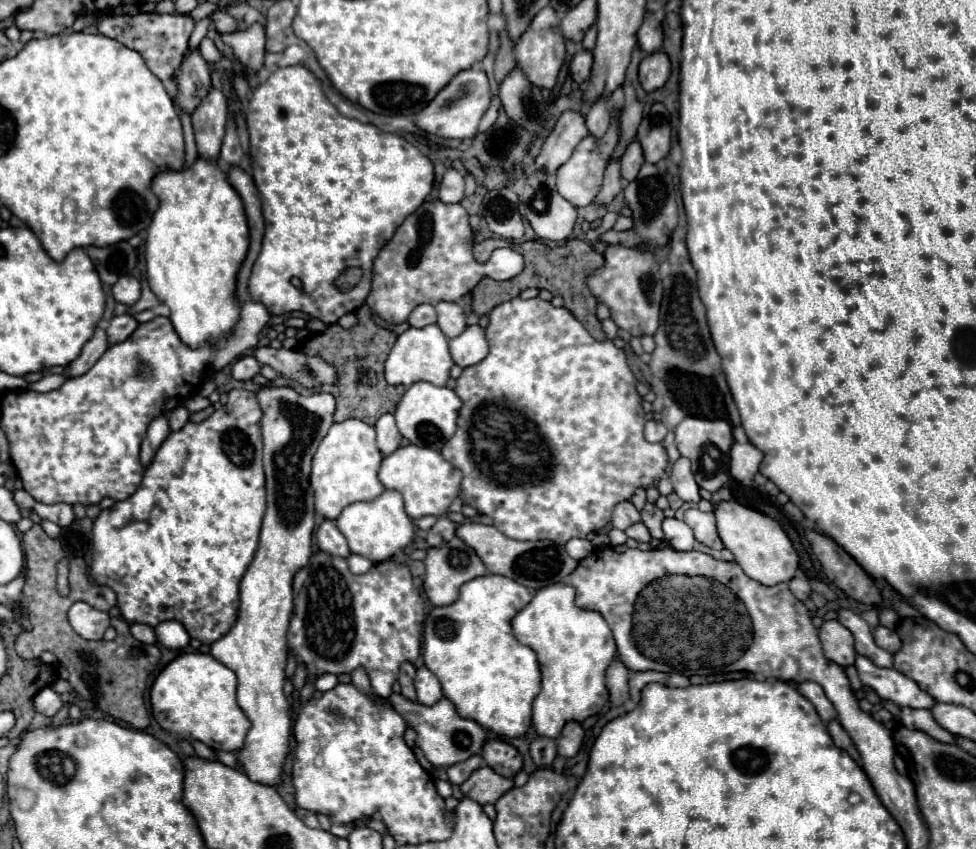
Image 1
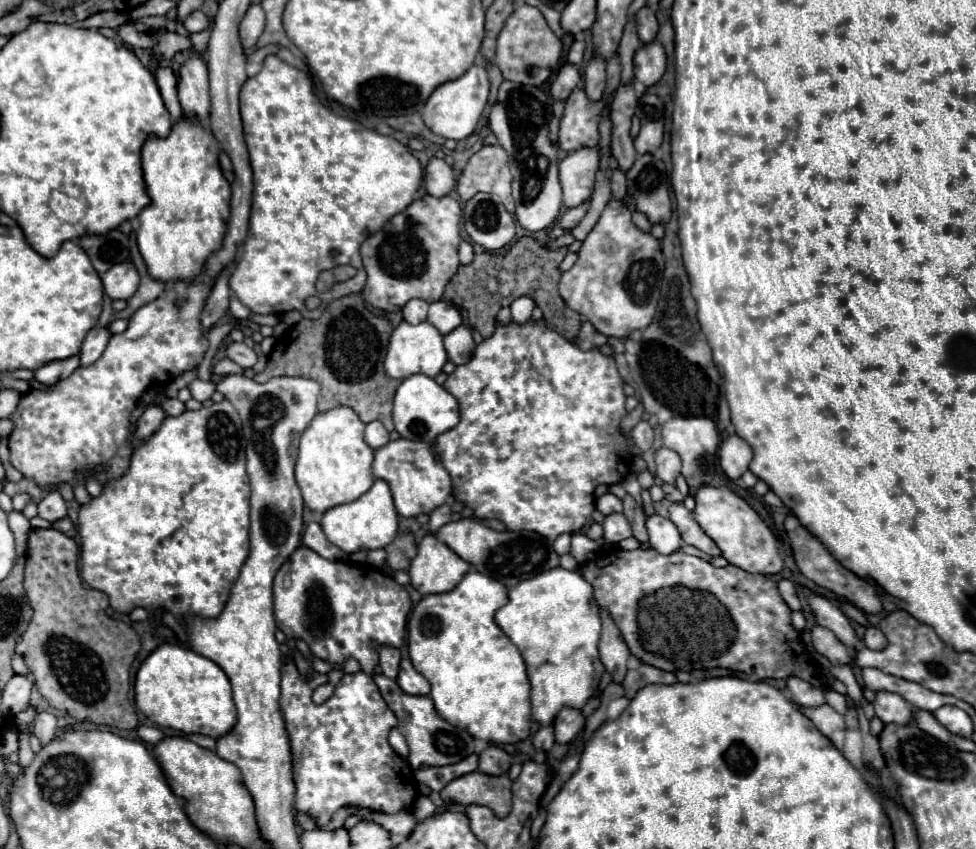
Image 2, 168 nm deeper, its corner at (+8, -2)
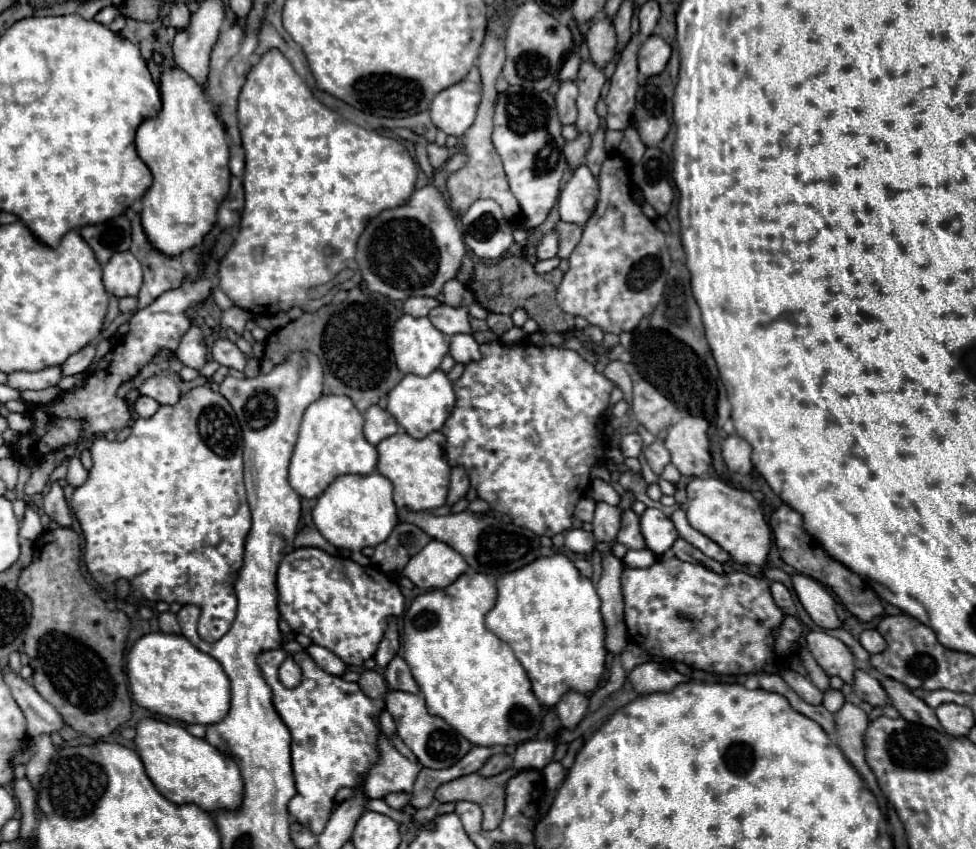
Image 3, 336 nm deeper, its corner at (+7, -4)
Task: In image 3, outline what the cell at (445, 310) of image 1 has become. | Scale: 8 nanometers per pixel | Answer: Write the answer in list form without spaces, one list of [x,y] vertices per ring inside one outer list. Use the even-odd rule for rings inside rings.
[[[441,303],[439,307],[429,311],[429,321],[433,321],[433,325],[449,337],[457,333],[471,333],[469,313],[465,307],[449,307]]]

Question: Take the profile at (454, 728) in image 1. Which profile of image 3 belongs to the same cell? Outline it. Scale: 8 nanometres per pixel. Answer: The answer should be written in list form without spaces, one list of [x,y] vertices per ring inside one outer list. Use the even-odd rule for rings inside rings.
[[[389,691],[385,695],[387,711],[393,715],[397,725],[397,735],[403,739],[403,743],[417,755],[419,763],[429,769],[445,769],[455,765],[469,749],[473,747],[465,737],[461,737],[451,725],[447,725],[441,717],[433,717],[427,711],[425,697],[421,693],[405,693],[405,691]]]

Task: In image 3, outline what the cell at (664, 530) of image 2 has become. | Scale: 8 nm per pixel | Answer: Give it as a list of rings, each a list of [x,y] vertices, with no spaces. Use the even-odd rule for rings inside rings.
[[[647,509],[641,515],[641,533],[647,547],[655,555],[663,555],[665,551],[669,551],[673,547],[673,541],[677,541],[679,537],[673,521],[659,509]]]

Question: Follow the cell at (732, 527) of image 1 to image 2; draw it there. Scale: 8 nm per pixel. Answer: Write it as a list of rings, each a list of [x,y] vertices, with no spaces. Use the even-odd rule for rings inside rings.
[[[698,487],[694,493],[694,519],[704,529],[704,533],[720,547],[724,559],[748,573],[772,575],[782,571],[782,557],[776,547],[776,539],[758,513],[728,487]]]

